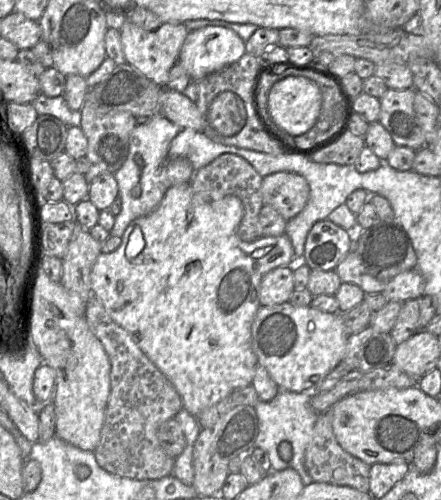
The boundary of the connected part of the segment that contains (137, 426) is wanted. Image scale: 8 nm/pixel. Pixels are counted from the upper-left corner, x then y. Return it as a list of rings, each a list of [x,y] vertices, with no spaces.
[[[93,294],[86,304],[85,319],[91,332],[104,346],[111,364],[110,395],[100,440],[94,451],[98,465],[110,474],[130,479],[161,479],[171,475],[175,459],[161,447],[157,432],[162,423],[174,418],[183,408],[180,395],[166,376],[142,352],[130,333],[113,321],[102,302]]]

